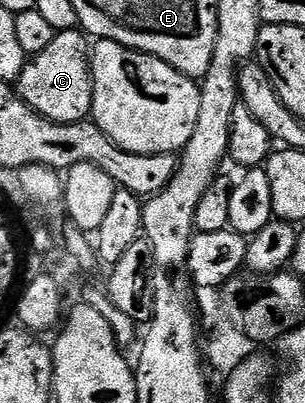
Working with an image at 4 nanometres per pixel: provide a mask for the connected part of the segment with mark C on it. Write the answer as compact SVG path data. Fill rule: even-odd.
M83 30L74 31L58 31L54 37L54 41L50 41L50 45L46 45L46 49L42 49L42 53L31 56L25 63L18 80L18 94L24 100L27 107L31 107L33 111L39 113L43 119L48 119L52 123L82 123L85 122L92 114L92 64L90 62L90 39Z

